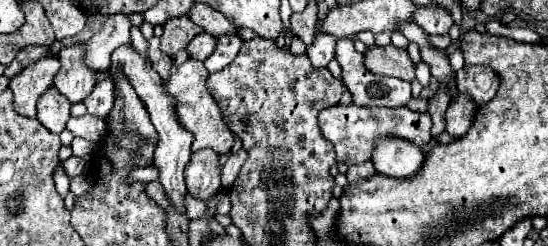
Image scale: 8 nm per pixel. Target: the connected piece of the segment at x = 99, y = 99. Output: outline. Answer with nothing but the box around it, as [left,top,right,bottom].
[84,78,114,118]

